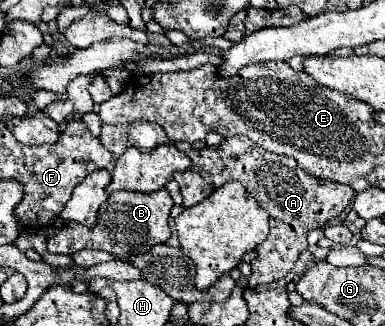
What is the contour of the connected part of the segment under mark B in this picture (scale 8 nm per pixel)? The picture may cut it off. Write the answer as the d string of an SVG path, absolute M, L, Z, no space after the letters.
M159 189L153 193L131 193L131 191L111 193L109 199L99 209L95 227L65 223L65 227L47 241L47 251L73 255L93 247L93 249L109 251L119 259L131 259L139 253L147 253L151 247L165 243L171 237L171 227L169 227L171 207L173 207L173 199L167 189Z

